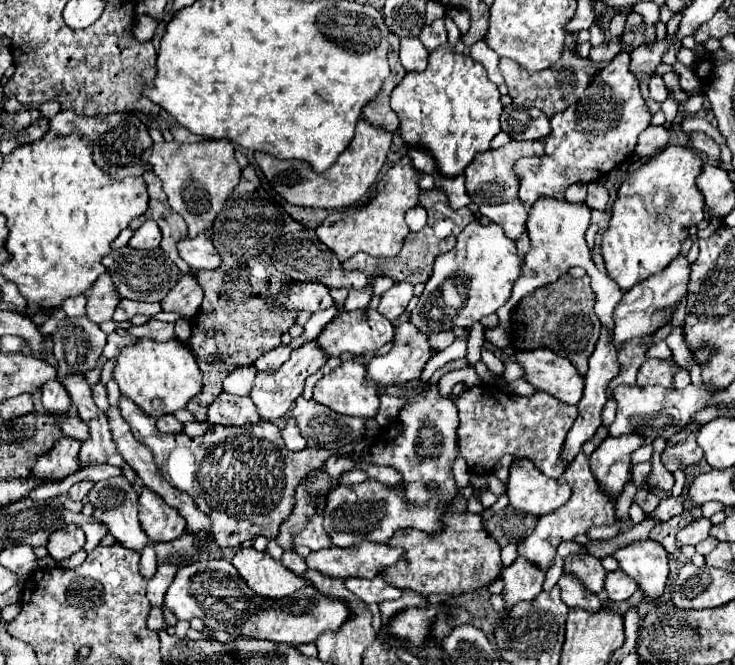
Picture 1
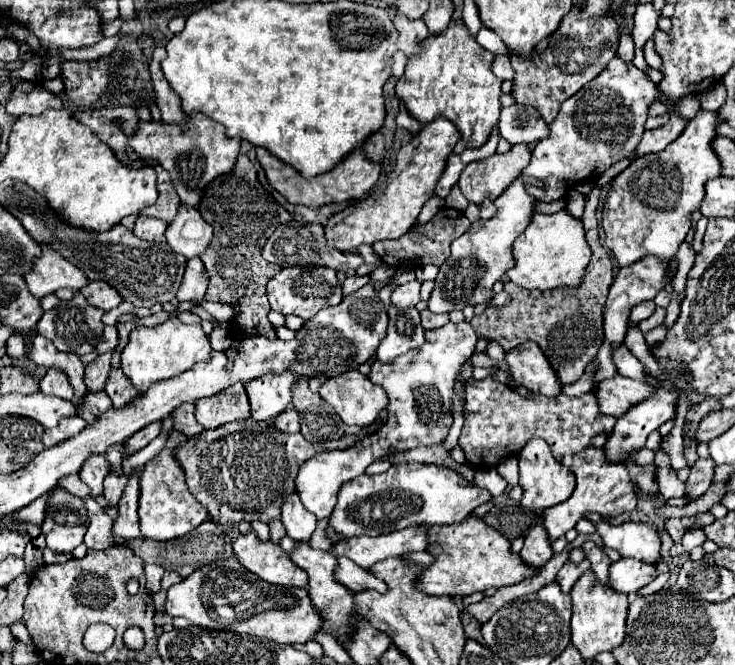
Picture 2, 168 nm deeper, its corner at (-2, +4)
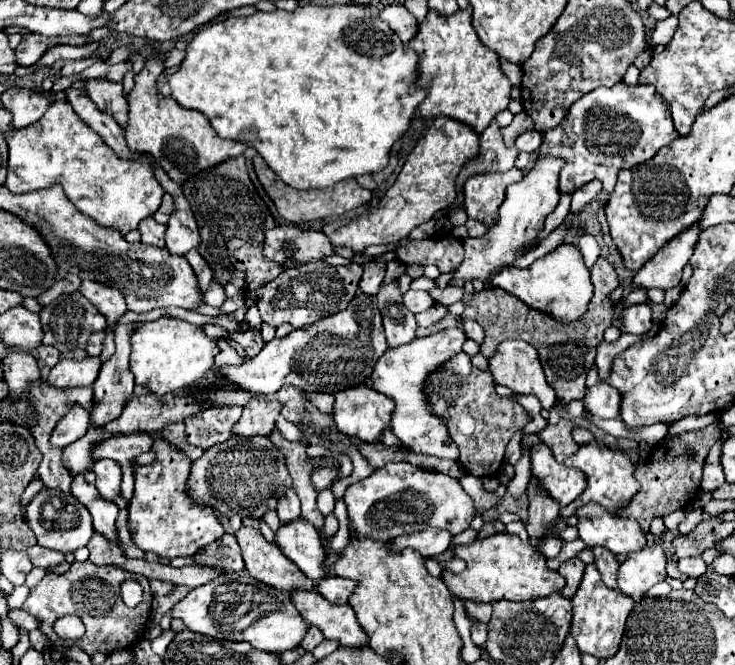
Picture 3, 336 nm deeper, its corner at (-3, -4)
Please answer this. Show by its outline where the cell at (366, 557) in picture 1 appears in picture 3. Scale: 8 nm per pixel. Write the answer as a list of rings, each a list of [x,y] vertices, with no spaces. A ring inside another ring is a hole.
[[[424,529],[420,533],[396,537],[392,541],[392,551],[400,551],[404,547],[412,547],[422,557],[432,557],[432,555],[444,553],[450,547],[450,541],[452,541],[452,535],[446,529]]]

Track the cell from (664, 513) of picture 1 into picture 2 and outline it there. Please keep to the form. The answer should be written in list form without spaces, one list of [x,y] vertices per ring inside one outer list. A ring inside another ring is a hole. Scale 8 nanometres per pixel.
[[[699,459],[699,461],[693,465],[691,475],[689,475],[689,479],[685,481],[685,495],[683,495],[683,497],[685,497],[687,501],[693,501],[693,499],[701,497],[701,495],[709,489],[709,485],[711,485],[711,481],[713,481],[713,469],[715,469],[713,459]]]

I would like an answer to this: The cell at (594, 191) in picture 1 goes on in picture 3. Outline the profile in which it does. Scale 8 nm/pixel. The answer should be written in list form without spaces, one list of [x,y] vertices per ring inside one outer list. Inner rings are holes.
[[[598,257],[596,265],[592,267],[590,273],[592,273],[592,281],[596,287],[590,307],[582,319],[568,323],[568,325],[562,325],[544,313],[536,313],[536,309],[530,309],[518,297],[514,297],[502,289],[488,287],[482,291],[474,291],[472,301],[464,301],[466,311],[462,317],[474,319],[474,321],[478,319],[478,323],[482,325],[484,341],[482,341],[480,353],[484,357],[492,357],[492,351],[498,347],[498,343],[502,343],[508,337],[518,337],[518,339],[530,343],[532,347],[536,347],[542,367],[544,367],[544,373],[546,373],[546,379],[548,379],[548,385],[556,391],[556,397],[560,401],[568,403],[574,399],[582,399],[584,389],[586,389],[584,379],[586,379],[590,365],[594,363],[596,347],[604,339],[606,327],[612,325],[614,303],[608,301],[608,295],[612,289],[618,287],[618,275],[604,257]]]

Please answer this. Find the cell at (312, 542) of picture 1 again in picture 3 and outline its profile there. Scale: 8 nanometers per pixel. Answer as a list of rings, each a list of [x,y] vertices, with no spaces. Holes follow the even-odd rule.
[[[288,489],[284,497],[278,501],[278,517],[282,523],[290,523],[300,517],[300,499],[296,497],[294,489]]]

